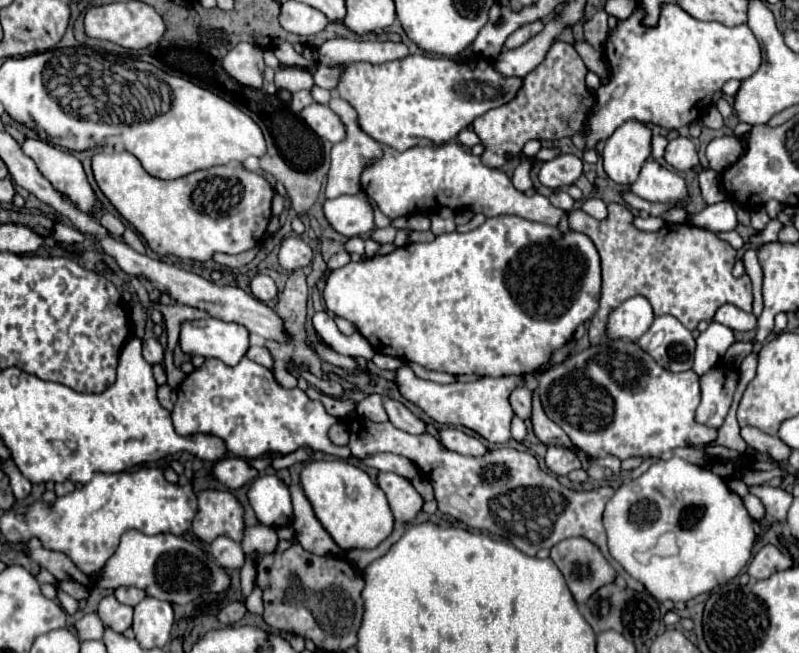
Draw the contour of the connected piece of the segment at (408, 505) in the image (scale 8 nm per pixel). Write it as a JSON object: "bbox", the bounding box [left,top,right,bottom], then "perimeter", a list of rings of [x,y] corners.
{"bbox":[377,472,423,524],"perimeter":[[[379,472],[377,484],[385,492],[395,520],[407,524],[417,518],[423,508],[423,498],[407,478],[393,472]]]}

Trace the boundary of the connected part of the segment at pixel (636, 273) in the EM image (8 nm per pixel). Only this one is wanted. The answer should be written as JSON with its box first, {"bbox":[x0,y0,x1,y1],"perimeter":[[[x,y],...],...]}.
{"bbox":[569,204,753,344],"perimeter":[[[609,204],[609,218],[607,220],[595,220],[589,214],[585,214],[583,210],[575,210],[573,218],[569,218],[569,228],[581,234],[587,234],[591,238],[591,242],[595,244],[599,256],[601,256],[601,270],[603,270],[603,290],[601,290],[601,304],[599,310],[595,312],[595,316],[591,318],[589,324],[589,340],[591,344],[599,344],[601,340],[607,338],[607,320],[609,314],[623,304],[627,298],[631,296],[645,296],[647,300],[651,300],[651,306],[655,310],[655,316],[661,314],[671,314],[675,316],[687,330],[695,330],[697,324],[701,320],[711,322],[715,310],[729,302],[735,304],[737,308],[751,312],[751,302],[753,302],[753,294],[751,294],[751,280],[749,276],[741,276],[741,278],[733,278],[731,276],[731,268],[735,264],[735,254],[737,250],[719,240],[711,230],[693,226],[693,224],[665,224],[663,228],[659,228],[657,232],[643,232],[637,230],[631,222],[633,222],[633,214],[621,206],[621,204]]]}

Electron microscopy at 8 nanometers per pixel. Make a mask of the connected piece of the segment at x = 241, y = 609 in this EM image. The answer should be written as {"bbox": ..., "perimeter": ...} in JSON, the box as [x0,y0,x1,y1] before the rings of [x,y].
{"bbox":[217,602,247,626],"perimeter":[[[229,602],[229,604],[219,612],[217,618],[219,618],[221,624],[229,626],[229,624],[237,624],[237,622],[245,616],[245,612],[247,612],[247,608],[245,608],[243,602]]]}

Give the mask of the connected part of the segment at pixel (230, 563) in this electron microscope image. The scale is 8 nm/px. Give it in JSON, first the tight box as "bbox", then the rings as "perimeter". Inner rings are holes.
{"bbox":[211,536,245,568],"perimeter":[[[219,536],[211,542],[211,556],[223,568],[241,568],[245,562],[245,552],[243,552],[241,544],[233,542],[227,536]]]}

